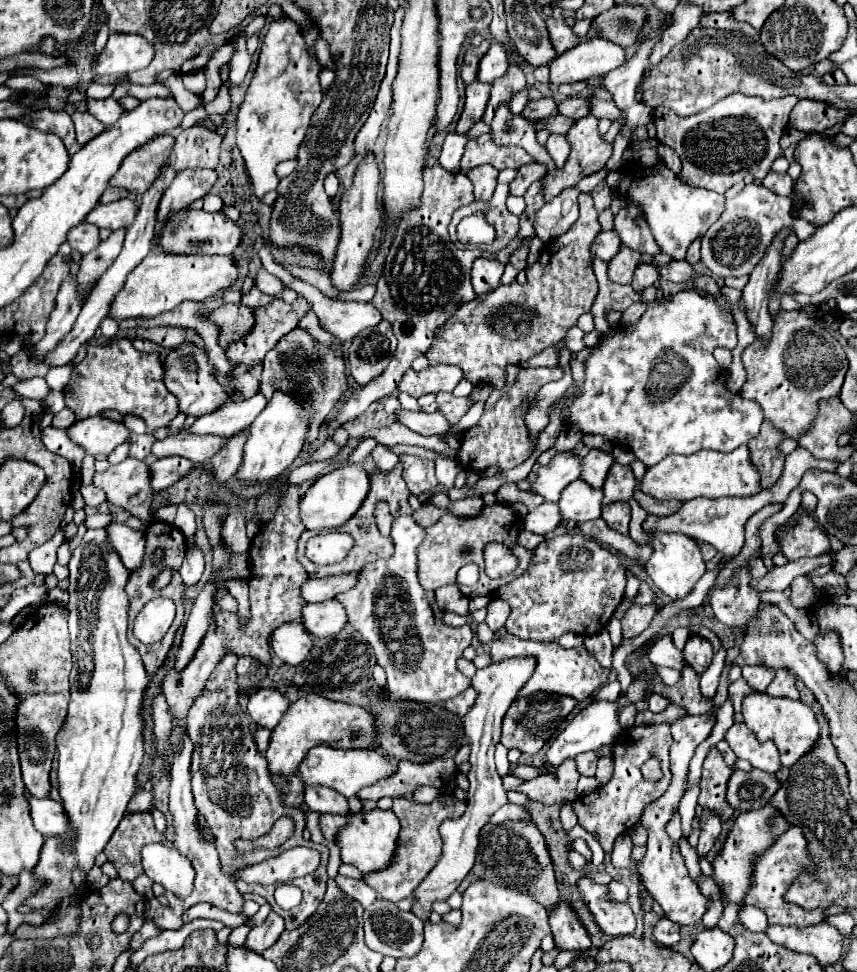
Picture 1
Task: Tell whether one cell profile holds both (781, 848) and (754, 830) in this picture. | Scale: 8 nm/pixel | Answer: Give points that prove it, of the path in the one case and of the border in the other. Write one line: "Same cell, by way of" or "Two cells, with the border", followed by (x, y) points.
Two cells, with the border (743, 902), (745, 892), (748, 892), (749, 884), (751, 884), (753, 860), (761, 852), (764, 852), (777, 839), (777, 836), (780, 836), (791, 826)

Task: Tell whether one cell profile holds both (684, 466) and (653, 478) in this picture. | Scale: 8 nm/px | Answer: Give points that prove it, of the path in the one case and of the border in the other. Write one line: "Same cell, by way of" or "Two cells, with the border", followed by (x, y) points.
Same cell, by way of (664, 478)

